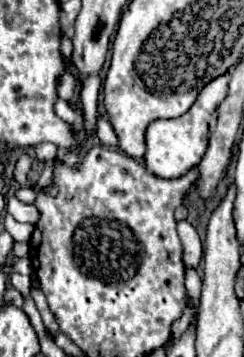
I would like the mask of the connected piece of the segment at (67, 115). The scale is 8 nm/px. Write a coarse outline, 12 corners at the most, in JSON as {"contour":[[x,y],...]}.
{"contour":[[62,98],[56,100],[54,112],[64,122],[82,128],[78,114]]}

